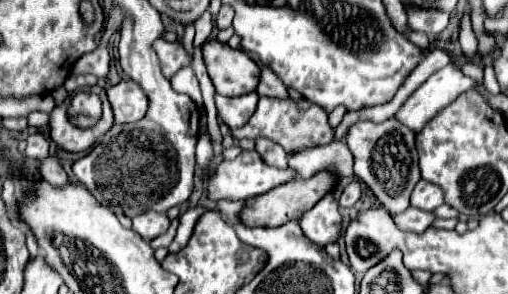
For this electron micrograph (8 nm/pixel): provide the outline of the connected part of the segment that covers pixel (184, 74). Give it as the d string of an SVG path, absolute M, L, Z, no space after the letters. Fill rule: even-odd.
M183 67L183 69L179 69L179 71L171 77L171 85L173 85L175 91L189 95L189 97L199 105L199 109L203 111L203 99L201 99L199 81L197 81L197 77L195 77L195 73L193 73L191 67Z

